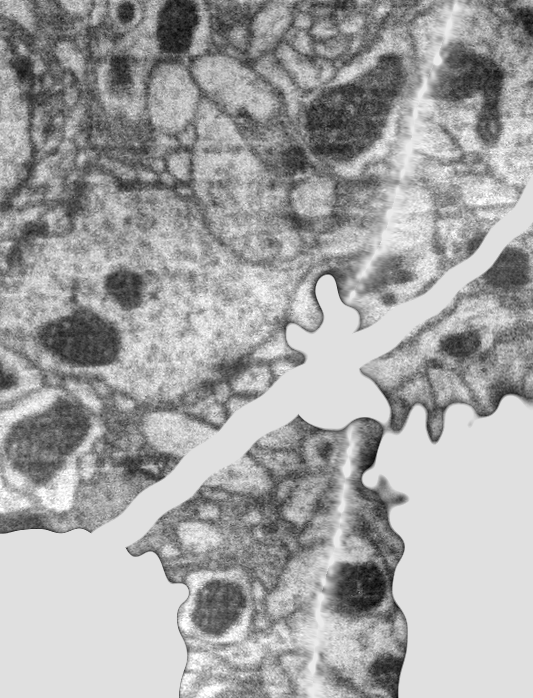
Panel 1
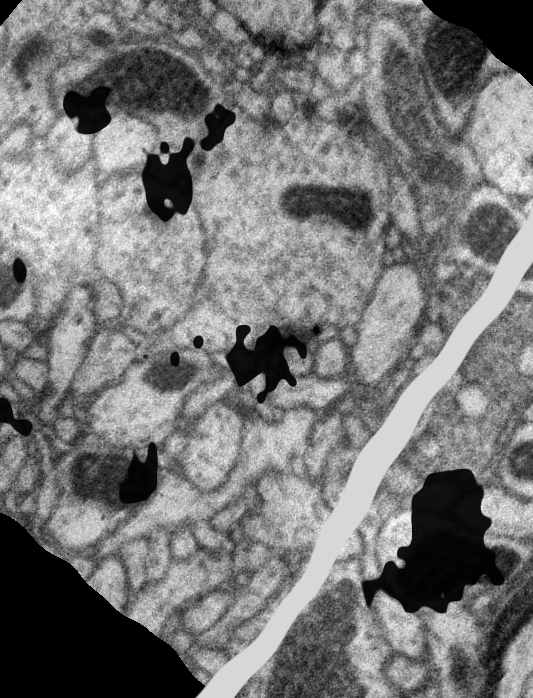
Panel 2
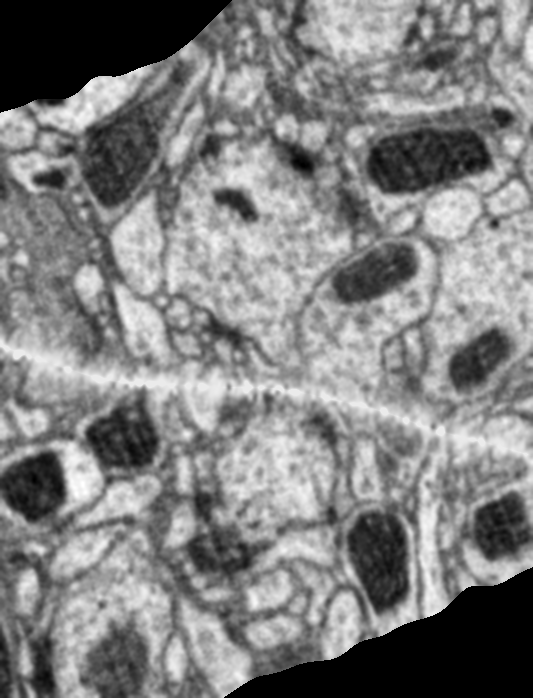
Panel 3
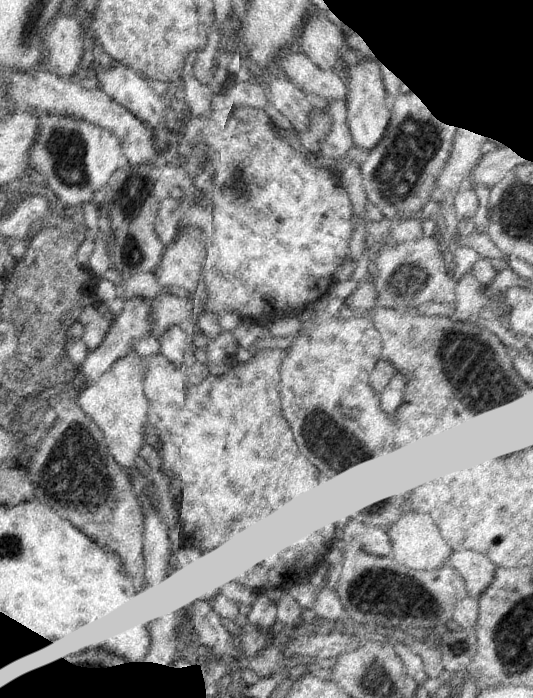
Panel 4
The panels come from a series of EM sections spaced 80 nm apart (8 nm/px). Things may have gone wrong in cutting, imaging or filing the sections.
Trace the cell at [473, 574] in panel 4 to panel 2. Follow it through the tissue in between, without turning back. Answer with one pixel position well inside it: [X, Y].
[68, 140]

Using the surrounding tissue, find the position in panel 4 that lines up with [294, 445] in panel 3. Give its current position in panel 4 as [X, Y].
[295, 257]

